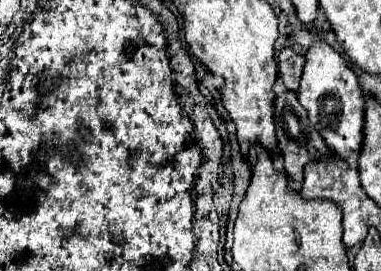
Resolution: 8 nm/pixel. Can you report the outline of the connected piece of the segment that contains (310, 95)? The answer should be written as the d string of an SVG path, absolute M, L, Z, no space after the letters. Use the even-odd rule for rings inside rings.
M325 41L315 43L305 55L305 69L301 75L299 103L307 109L311 125L319 131L325 143L337 153L337 157L347 159L351 153L361 153L363 149L363 123L365 123L365 93L359 85L353 69L347 67L345 59L333 51Z

